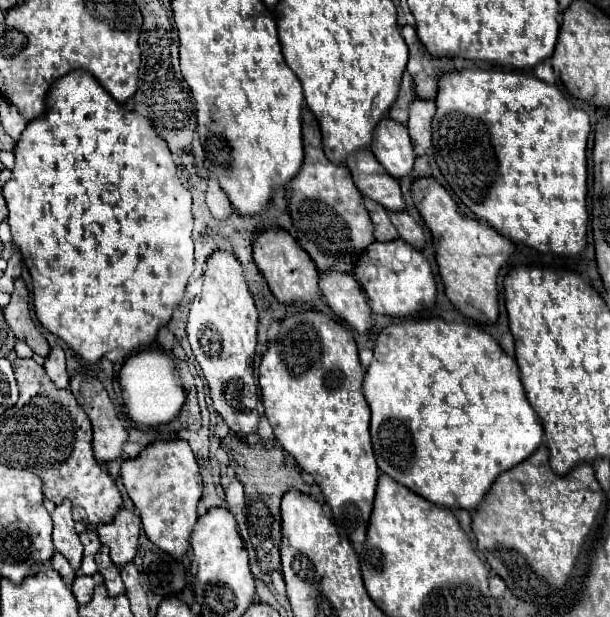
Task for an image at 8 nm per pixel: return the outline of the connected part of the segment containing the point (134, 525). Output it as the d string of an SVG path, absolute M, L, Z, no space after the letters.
M121 507L111 523L97 527L99 539L111 549L111 561L117 567L123 567L133 561L137 553L137 539L141 531L141 519L135 511Z

